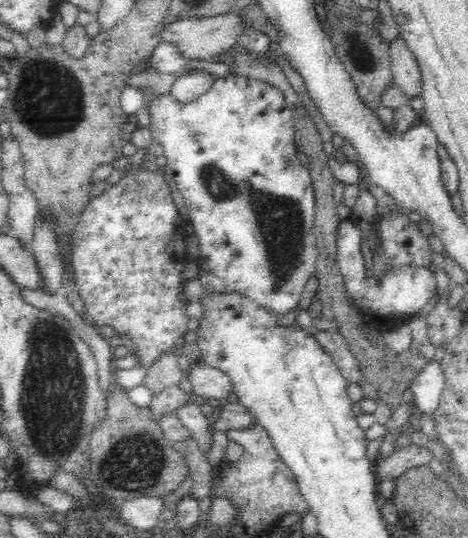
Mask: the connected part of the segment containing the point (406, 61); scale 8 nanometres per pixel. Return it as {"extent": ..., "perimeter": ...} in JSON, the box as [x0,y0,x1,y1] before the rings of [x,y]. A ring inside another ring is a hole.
{"extent":[388,35,422,98],"perimeter":[[[401,35],[390,41],[388,56],[393,84],[411,98],[419,96],[422,92],[420,67]]]}

